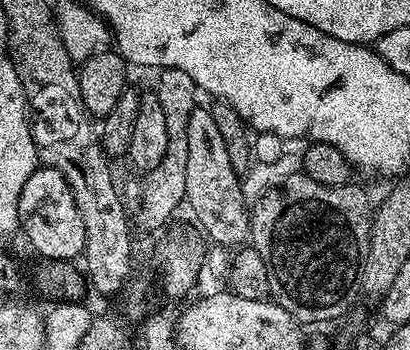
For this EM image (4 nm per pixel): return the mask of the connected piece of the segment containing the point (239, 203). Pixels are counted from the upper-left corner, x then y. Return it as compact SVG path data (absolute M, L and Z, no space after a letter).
M197 107L189 115L189 159L185 166L185 205L191 208L193 216L199 220L201 228L207 232L211 241L219 245L235 245L239 247L250 238L251 219L248 202L243 199L243 186L240 174L229 163L229 151L225 151L225 139L221 139L221 131L217 123L213 123L210 108Z

